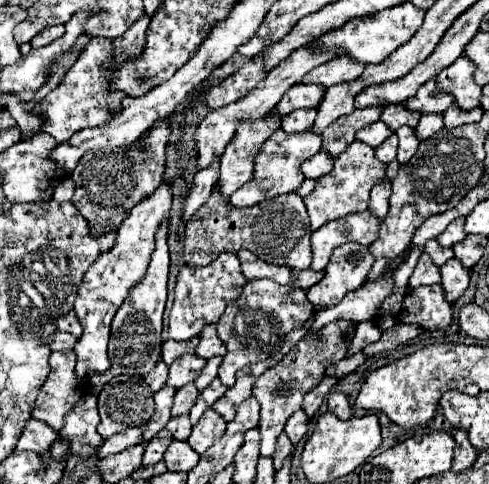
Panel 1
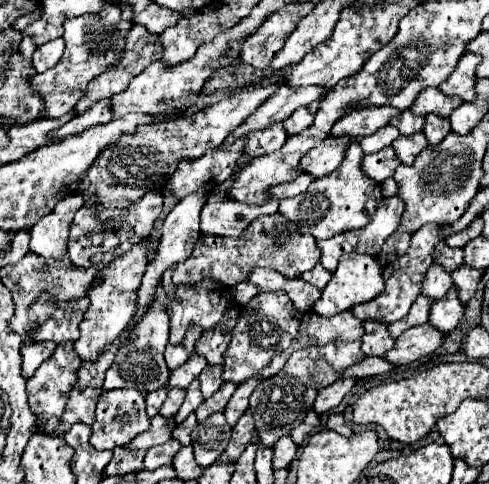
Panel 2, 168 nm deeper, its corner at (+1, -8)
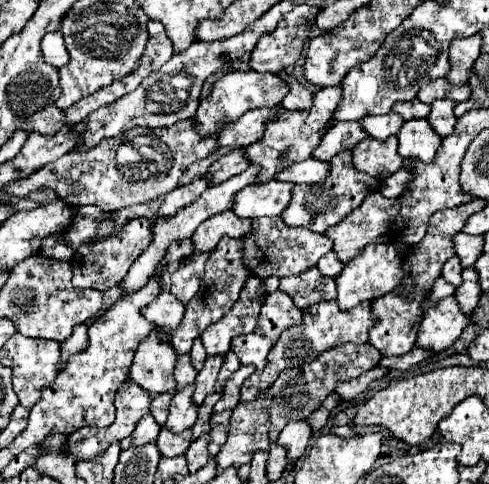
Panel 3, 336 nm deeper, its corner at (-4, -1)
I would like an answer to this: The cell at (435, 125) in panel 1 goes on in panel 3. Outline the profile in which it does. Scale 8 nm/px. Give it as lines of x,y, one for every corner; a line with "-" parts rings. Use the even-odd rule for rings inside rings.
438,99
434,101
430,107
430,115
428,115
428,123
434,127
434,131
440,137
446,137
452,133
454,125
456,125
456,115
454,115
454,101
450,99

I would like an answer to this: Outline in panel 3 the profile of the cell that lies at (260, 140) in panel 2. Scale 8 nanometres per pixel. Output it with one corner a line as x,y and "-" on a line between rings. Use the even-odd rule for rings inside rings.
236,149
232,153
226,153
224,157
220,157
218,161
214,161
208,169
208,177
210,177
210,183
220,183
220,181
226,181
230,179
232,175
238,175
240,171
246,171
250,161
244,157
246,149

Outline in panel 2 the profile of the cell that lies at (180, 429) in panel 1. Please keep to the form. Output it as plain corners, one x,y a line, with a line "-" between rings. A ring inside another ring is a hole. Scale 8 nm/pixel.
191,414
191,416
187,416
185,422
177,424
177,428
173,430
173,438
177,438
181,442
181,446
189,446
191,444
191,432
195,426
197,426
197,418
195,418
195,414

